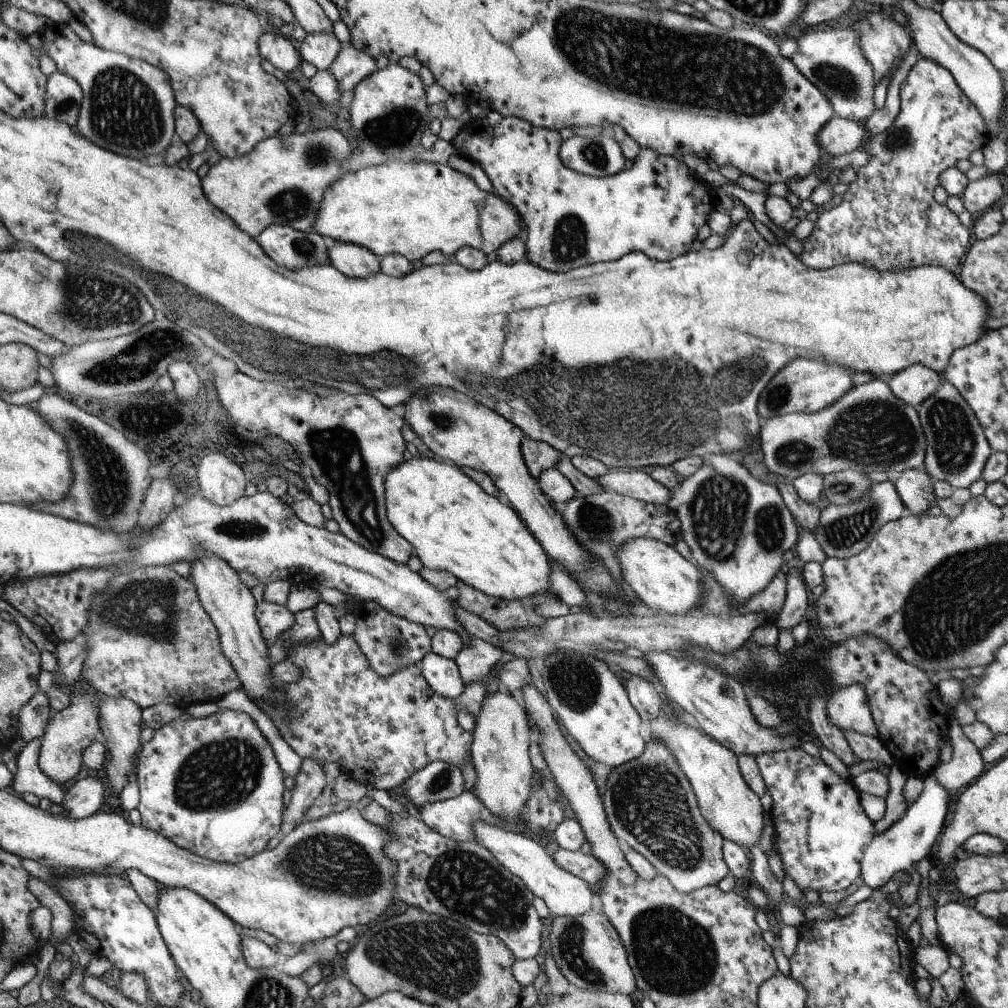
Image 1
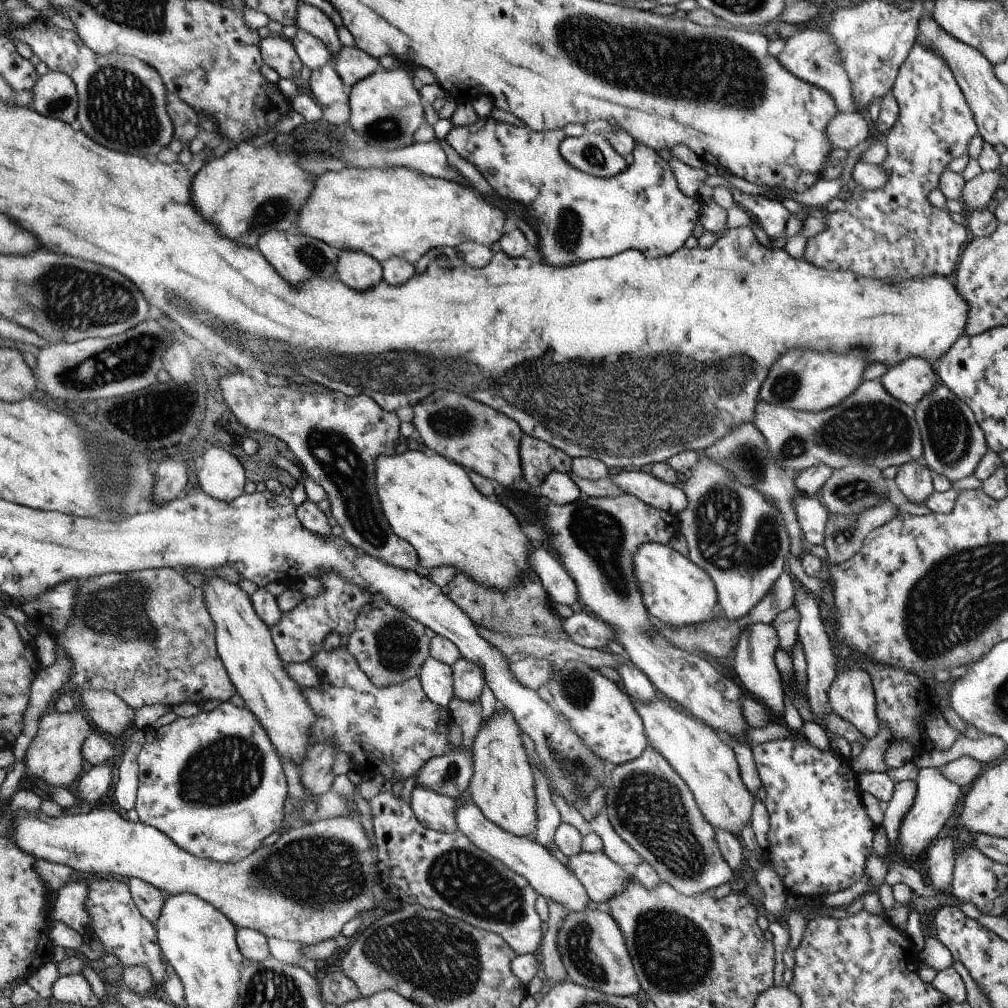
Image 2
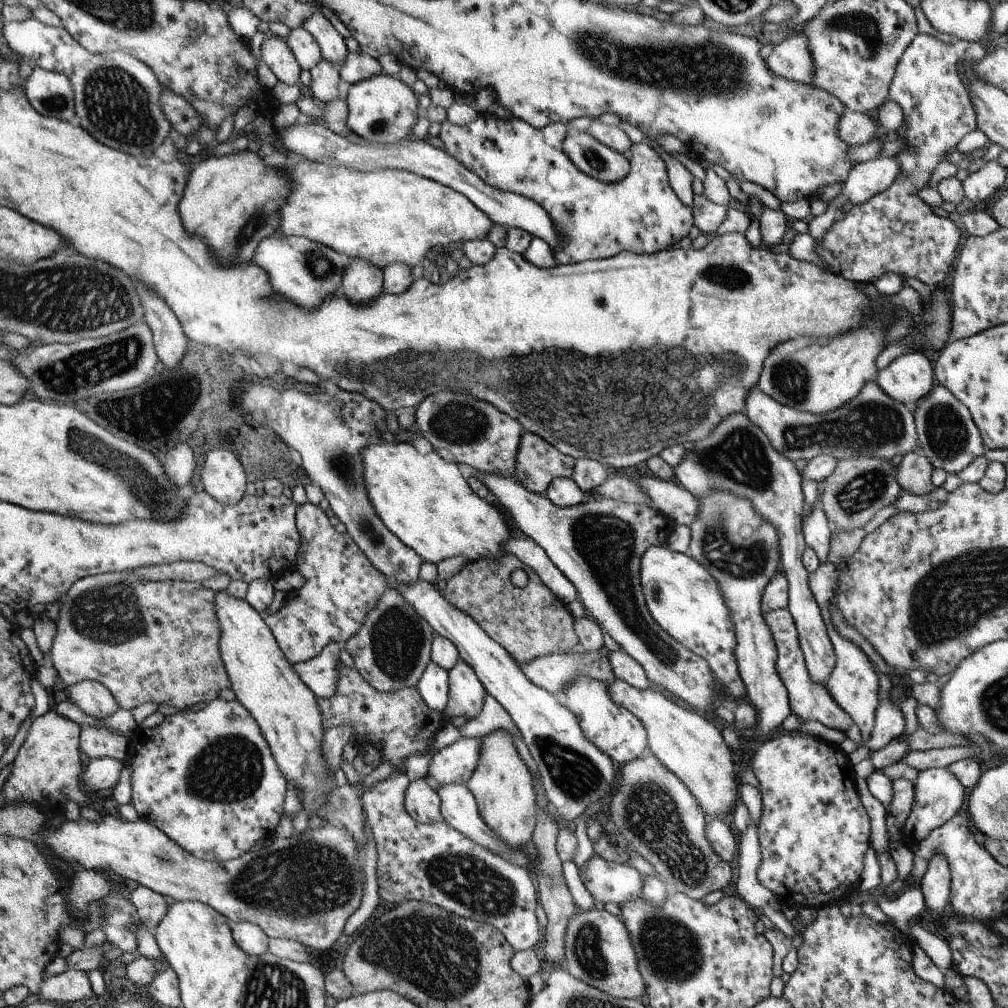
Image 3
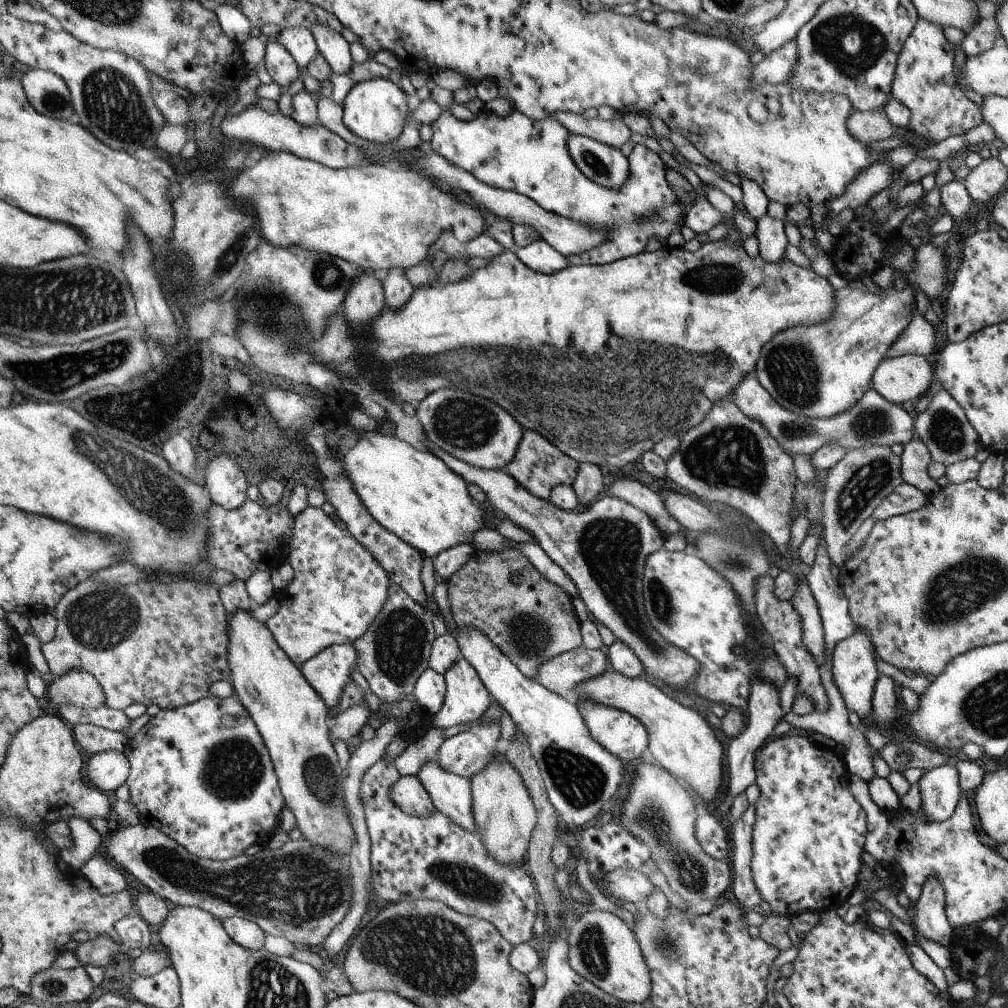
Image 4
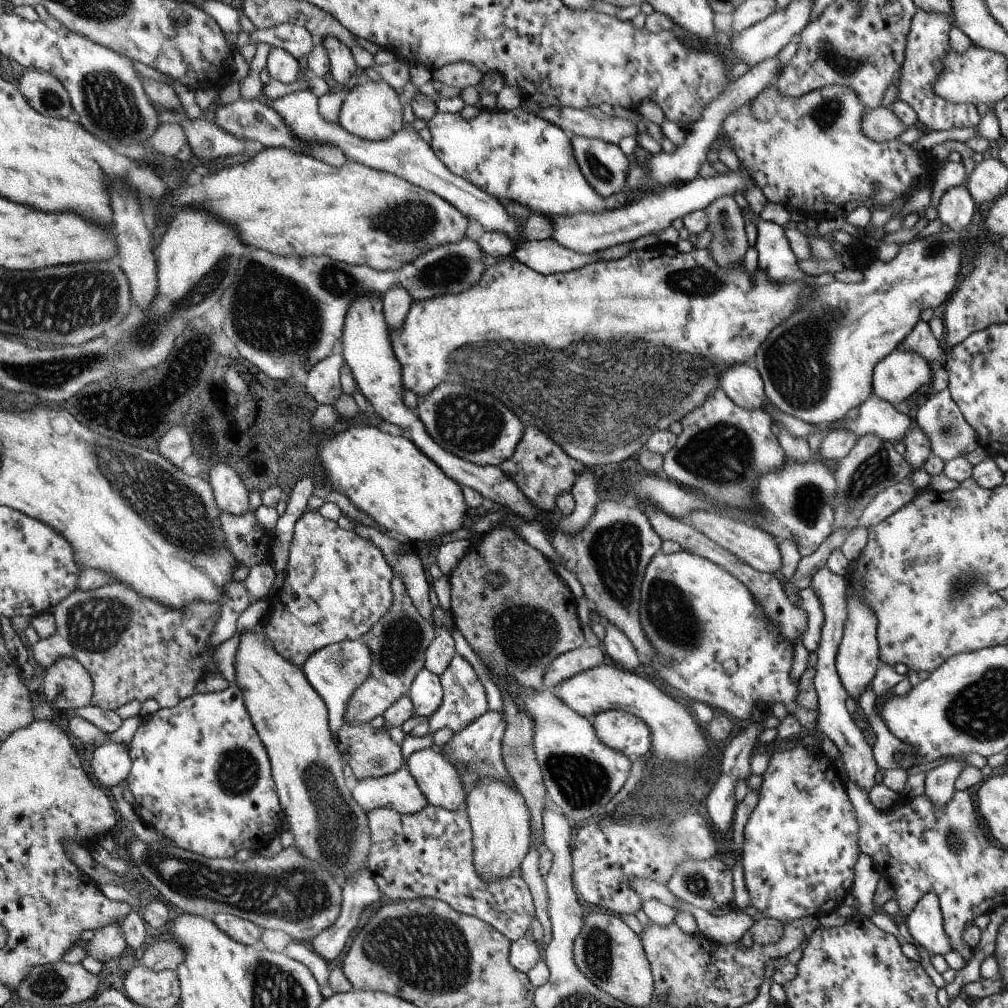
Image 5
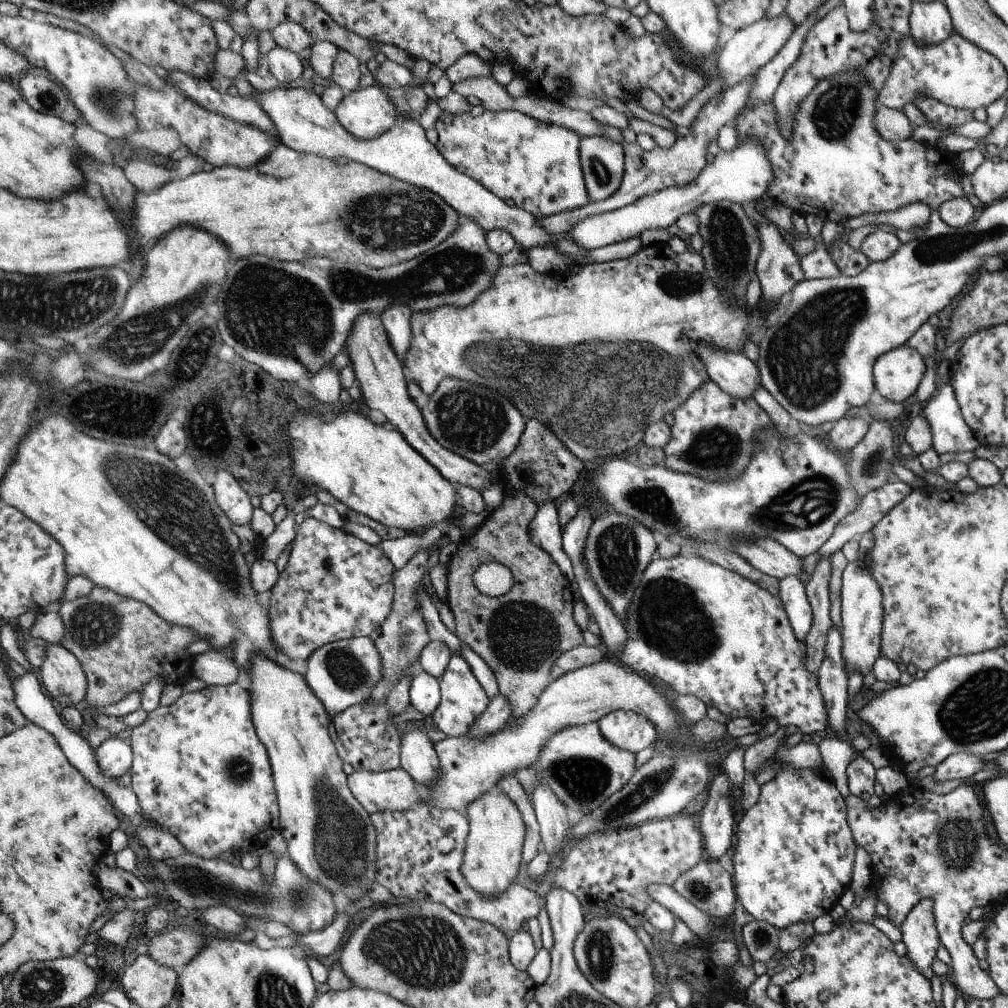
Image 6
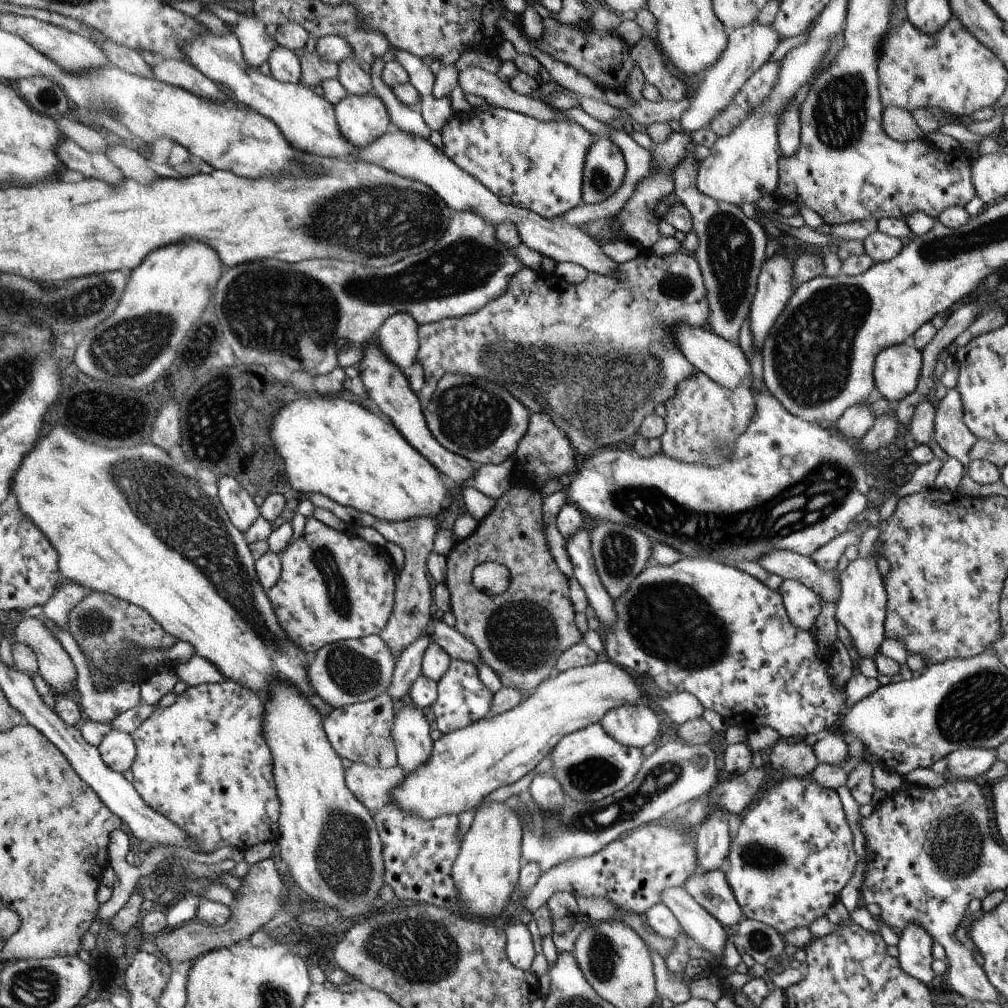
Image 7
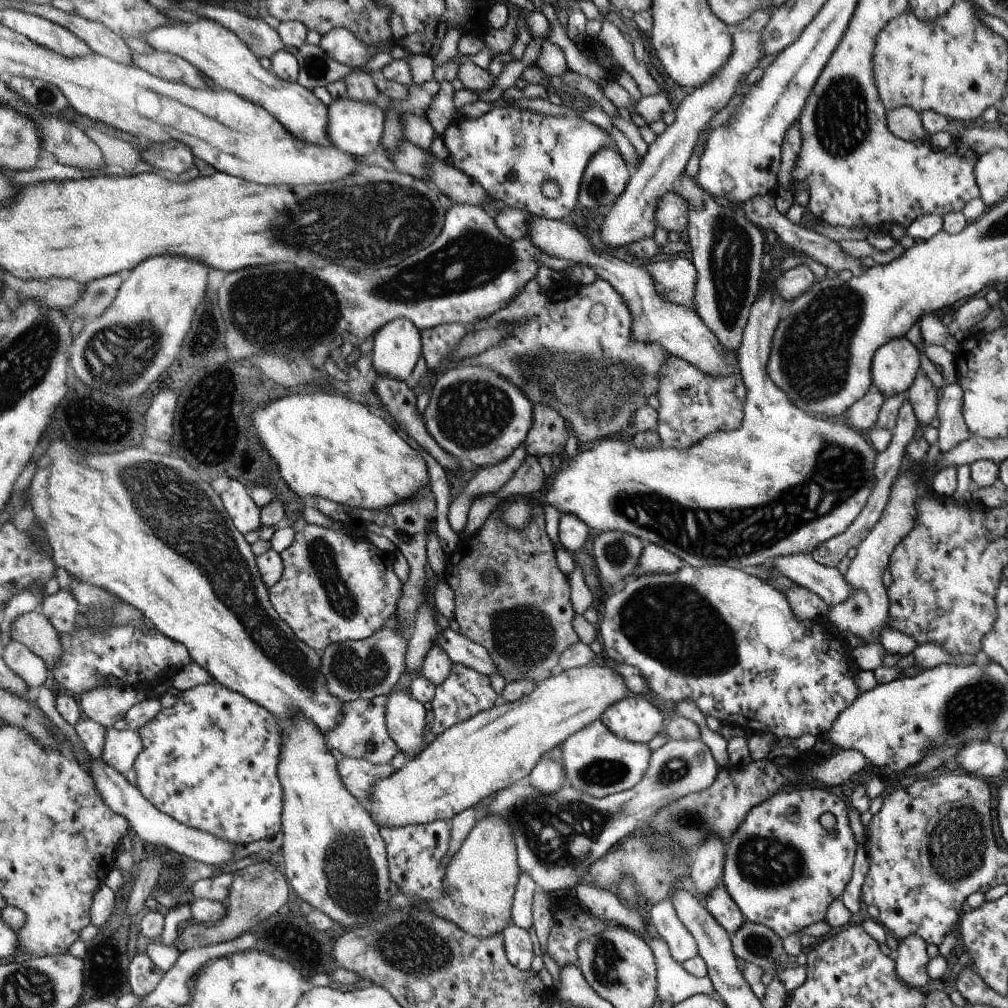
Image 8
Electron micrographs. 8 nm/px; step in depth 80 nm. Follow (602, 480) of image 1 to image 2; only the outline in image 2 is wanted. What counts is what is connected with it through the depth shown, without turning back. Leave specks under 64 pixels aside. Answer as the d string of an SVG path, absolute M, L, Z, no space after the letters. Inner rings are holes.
M628 470L608 476L608 478L629 495L638 497L654 508L668 511L678 516L687 505L681 484L671 485L656 478L651 472Z

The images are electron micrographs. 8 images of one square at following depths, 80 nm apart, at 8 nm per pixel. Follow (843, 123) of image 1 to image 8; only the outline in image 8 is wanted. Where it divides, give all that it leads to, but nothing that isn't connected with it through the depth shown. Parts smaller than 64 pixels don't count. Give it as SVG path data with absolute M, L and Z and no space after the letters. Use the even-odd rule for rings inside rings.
M898 107L886 113L888 128L894 136L905 141L925 140L927 132L923 127L920 112L910 107Z

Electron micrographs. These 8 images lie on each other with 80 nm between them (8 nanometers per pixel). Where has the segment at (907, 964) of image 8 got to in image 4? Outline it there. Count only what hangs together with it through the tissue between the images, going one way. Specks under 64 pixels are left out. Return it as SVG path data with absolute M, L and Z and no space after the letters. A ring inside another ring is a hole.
M932 875L923 886L920 898L913 910L917 931L930 940L943 944L952 950L958 938L945 913L945 890L943 882Z

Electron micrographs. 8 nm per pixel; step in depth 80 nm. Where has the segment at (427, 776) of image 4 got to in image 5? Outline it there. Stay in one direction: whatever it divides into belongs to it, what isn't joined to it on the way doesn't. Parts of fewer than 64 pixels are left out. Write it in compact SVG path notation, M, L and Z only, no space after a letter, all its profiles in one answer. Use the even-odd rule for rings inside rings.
M432 747L430 749L418 750L405 761L409 771L421 787L421 791L425 793L429 805L442 807L449 811L458 811L464 802L467 802L468 787L463 783L463 776L456 770L455 766L440 753L438 749Z

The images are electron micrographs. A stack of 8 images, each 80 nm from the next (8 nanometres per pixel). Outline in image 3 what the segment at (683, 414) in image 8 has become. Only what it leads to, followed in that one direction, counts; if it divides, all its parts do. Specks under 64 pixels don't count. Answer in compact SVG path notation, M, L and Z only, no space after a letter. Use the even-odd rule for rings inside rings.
M736 413L721 421L717 428L706 438L686 446L687 455L682 461L680 467L677 467L678 484L687 488L696 498L707 495L714 489L726 489L727 491L736 493L742 498L747 498L752 501L755 511L766 517L778 531L780 548L781 548L781 563L783 573L789 582L789 605L787 608L792 613L795 620L795 625L799 634L799 643L805 658L806 668L808 669L810 678L819 685L825 684L829 676L834 670L837 656L835 655L834 647L828 637L828 630L824 625L822 612L808 587L809 572L803 565L803 552L806 544L802 532L803 518L801 517L804 506L804 494L801 487L801 474L798 473L796 466L791 460L782 456L774 450L770 440L755 424L750 422L750 419L744 413Z

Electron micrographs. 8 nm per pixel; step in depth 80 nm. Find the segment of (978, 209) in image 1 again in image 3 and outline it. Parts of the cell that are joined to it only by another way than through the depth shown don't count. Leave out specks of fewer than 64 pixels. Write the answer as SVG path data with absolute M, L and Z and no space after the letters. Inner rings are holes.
M990 157L990 161L963 181L967 203L984 202L1006 184L1006 169Z

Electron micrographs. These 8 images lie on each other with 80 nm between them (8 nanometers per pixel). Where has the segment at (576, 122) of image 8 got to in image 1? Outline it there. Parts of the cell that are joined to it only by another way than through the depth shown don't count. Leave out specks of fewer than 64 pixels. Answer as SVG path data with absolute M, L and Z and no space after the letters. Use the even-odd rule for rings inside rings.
M504 117L495 127L492 127L485 119L471 120L470 123L464 125L462 130L452 140L452 144L457 148L459 154L481 166L493 184L493 191L506 201L509 201L521 214L524 224L526 224L526 228L528 228L528 234L524 236L527 248L526 260L532 264L538 264L538 266L542 266L542 268L546 268L546 270L552 270L552 272L568 272L568 270L572 270L572 268L580 268L580 266L588 266L588 264L618 260L618 258L622 258L622 256L626 256L626 254L630 254L630 252L644 252L646 256L650 256L650 258L654 258L654 260L664 260L664 262L666 262L666 260L674 260L674 258L678 258L678 256L681 257L692 250L692 244L694 244L694 240L696 240L698 230L709 222L711 213L719 208L718 196L714 188L704 183L699 183L698 179L693 175L694 172L688 168L684 161L677 160L676 157L661 155L655 150L641 148L630 169L624 169L614 176L593 177L570 169L561 160L560 150L563 142L559 131L556 129L539 127L518 117Z

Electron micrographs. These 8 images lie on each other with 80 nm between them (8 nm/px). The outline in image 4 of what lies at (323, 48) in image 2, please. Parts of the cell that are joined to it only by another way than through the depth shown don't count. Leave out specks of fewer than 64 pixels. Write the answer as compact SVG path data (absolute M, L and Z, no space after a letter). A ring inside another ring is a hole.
M306 27L282 29L280 36L272 39L280 41L288 49L299 68L306 68L308 63L319 54L314 35Z

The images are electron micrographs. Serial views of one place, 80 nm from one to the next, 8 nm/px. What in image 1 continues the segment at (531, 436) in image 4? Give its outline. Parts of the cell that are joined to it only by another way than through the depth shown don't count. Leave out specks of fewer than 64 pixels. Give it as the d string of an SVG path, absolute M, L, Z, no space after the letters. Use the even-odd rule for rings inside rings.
M528 436L522 439L521 451L531 475L537 480L545 470L557 468L557 462L562 456L553 446Z

